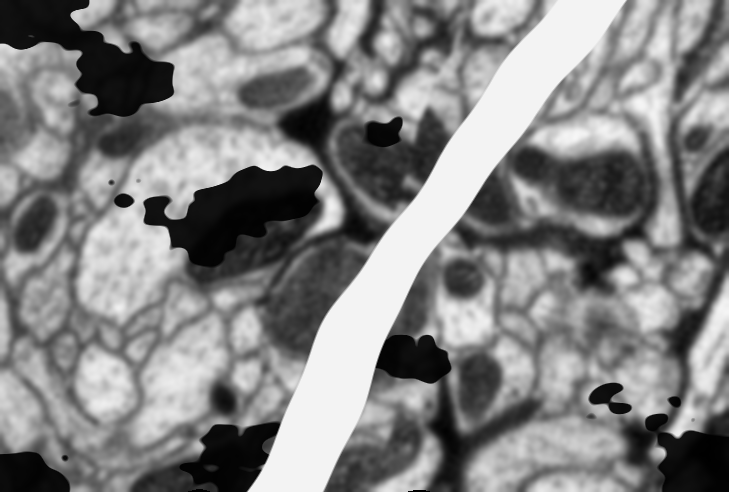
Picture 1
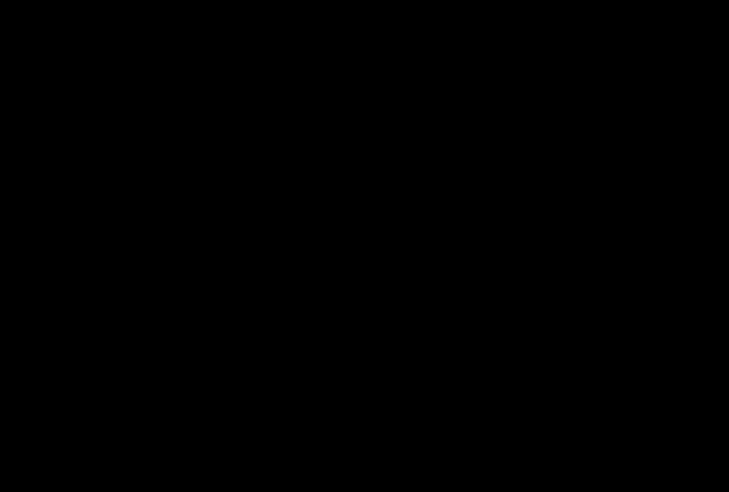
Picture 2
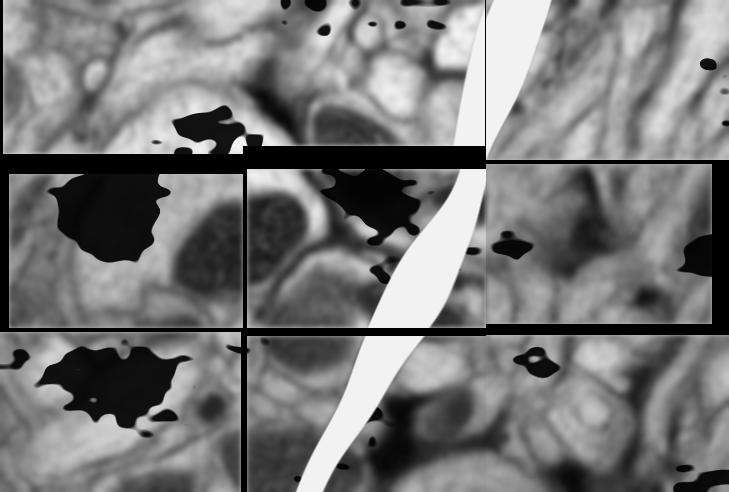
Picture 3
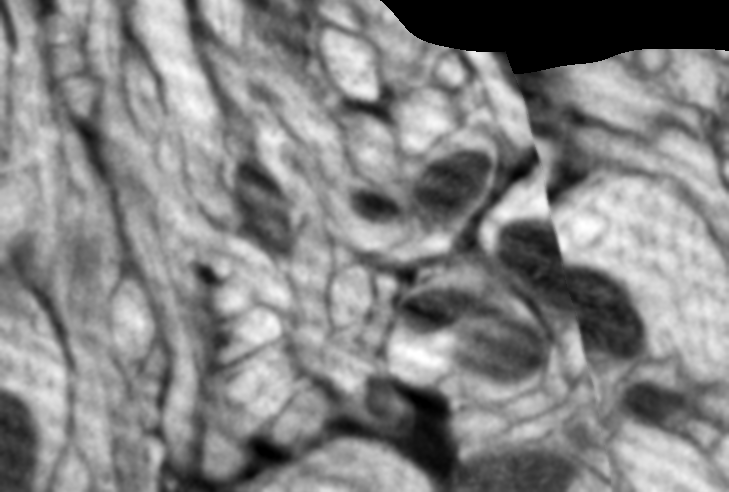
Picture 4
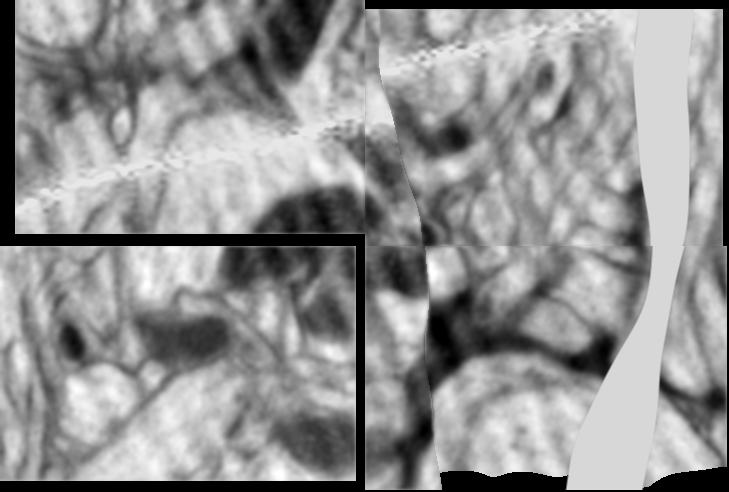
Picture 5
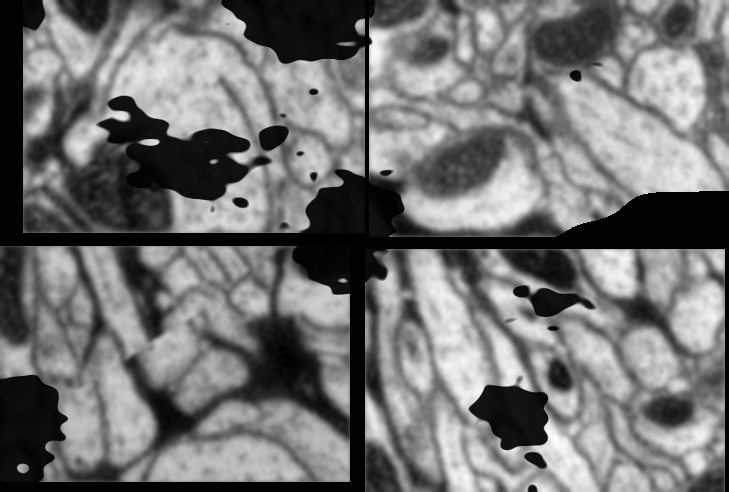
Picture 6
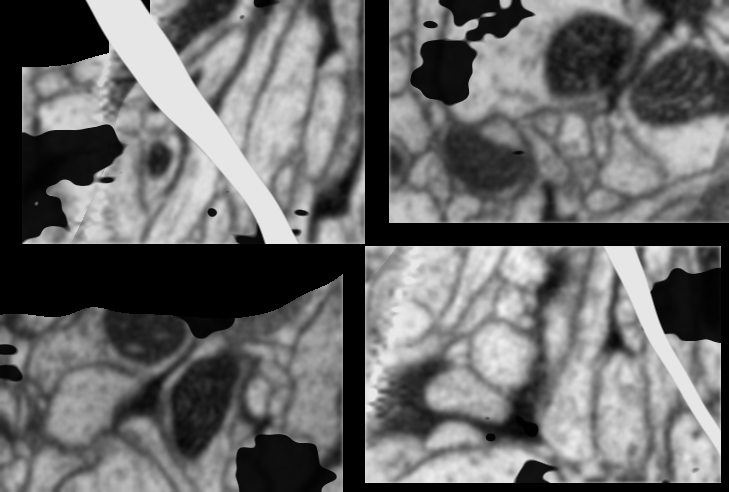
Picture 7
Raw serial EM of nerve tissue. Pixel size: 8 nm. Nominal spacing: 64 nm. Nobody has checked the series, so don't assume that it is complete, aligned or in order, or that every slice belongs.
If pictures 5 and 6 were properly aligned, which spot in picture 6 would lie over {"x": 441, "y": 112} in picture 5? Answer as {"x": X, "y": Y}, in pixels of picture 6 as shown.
{"x": 661, "y": 381}

